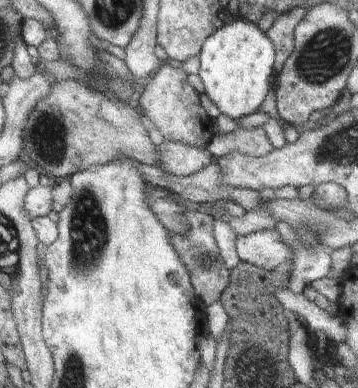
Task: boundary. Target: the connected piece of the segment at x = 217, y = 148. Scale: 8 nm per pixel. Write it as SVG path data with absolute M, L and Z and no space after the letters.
M237 126L233 132L223 135L218 140L211 140L206 150L211 155L220 155L227 152L239 152L247 156L265 156L271 149L271 144L265 137L265 132L258 127L253 129L243 129Z

